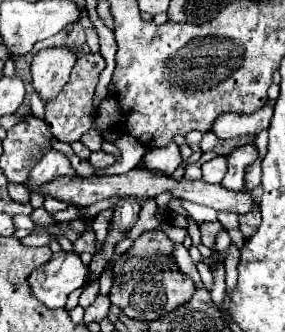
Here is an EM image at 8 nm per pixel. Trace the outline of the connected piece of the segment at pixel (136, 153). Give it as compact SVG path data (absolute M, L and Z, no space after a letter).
M123 134L115 140L114 145L122 152L121 159L105 169L97 169L97 176L120 175L136 167L146 153L146 147L128 134Z

